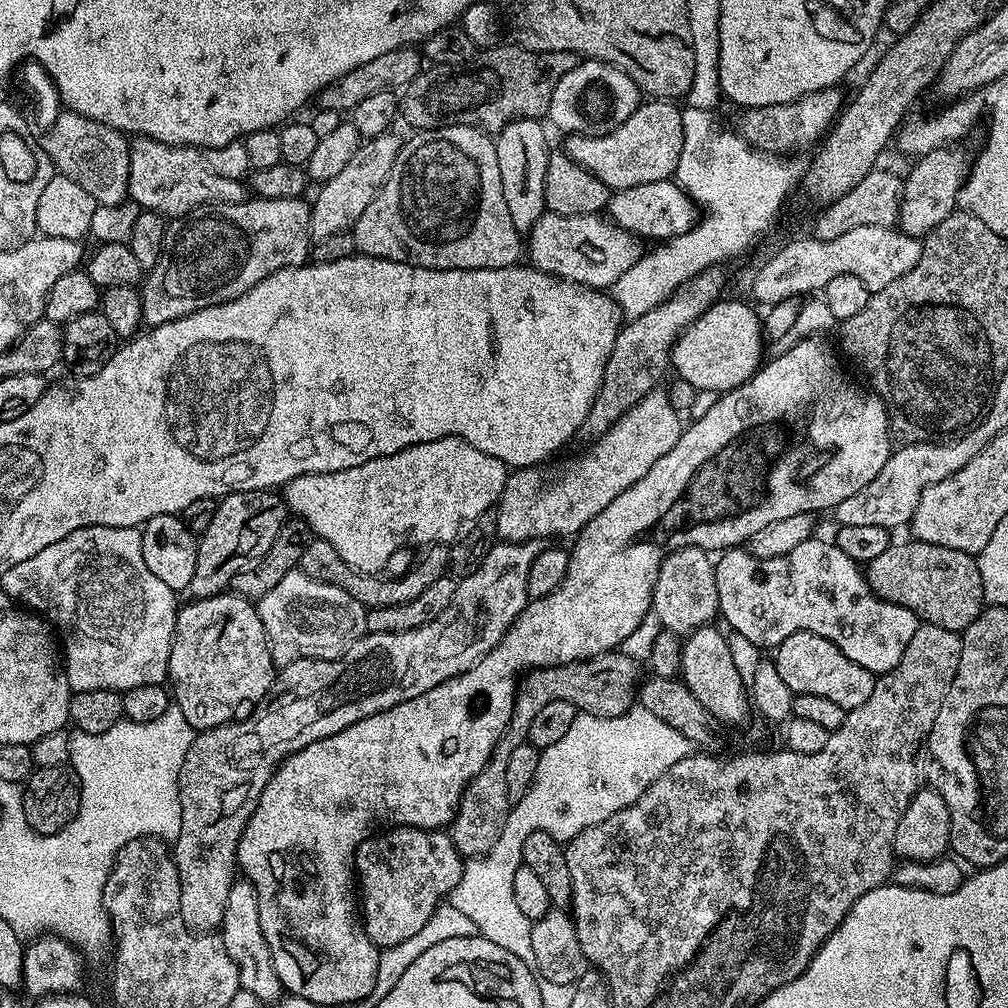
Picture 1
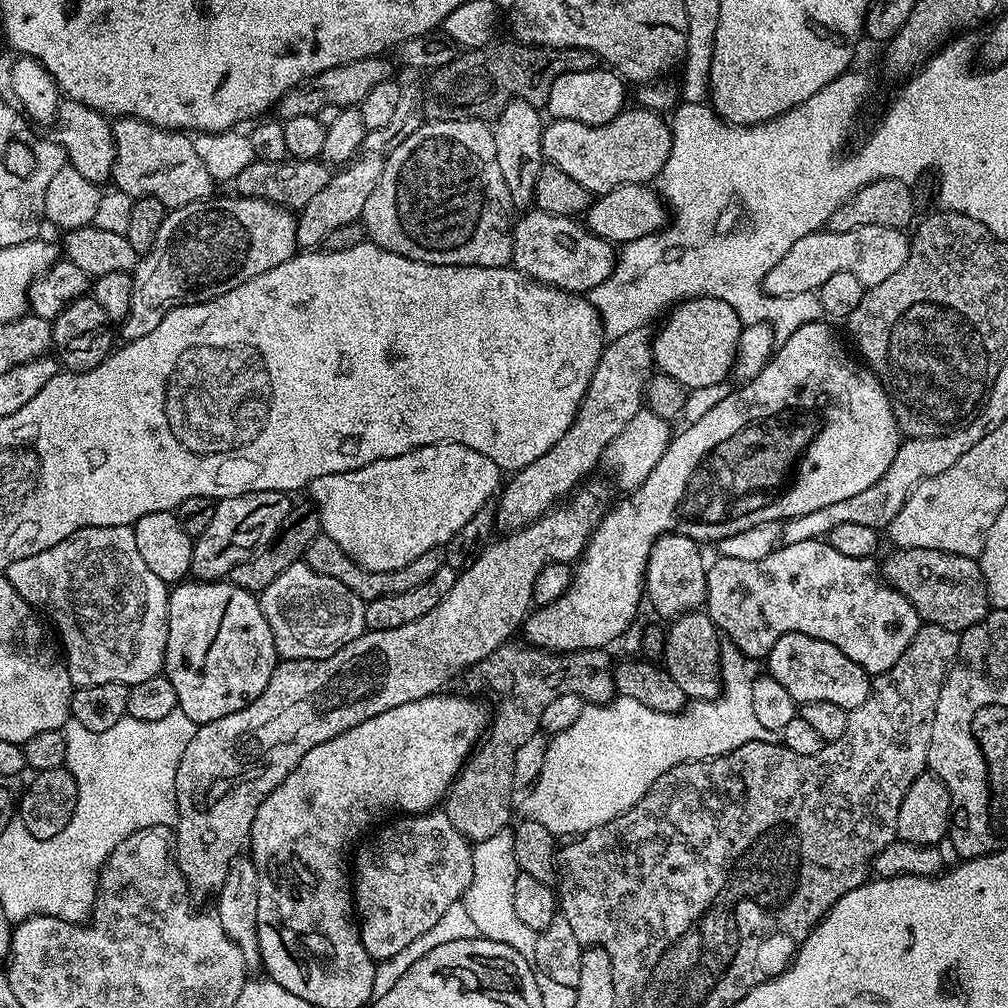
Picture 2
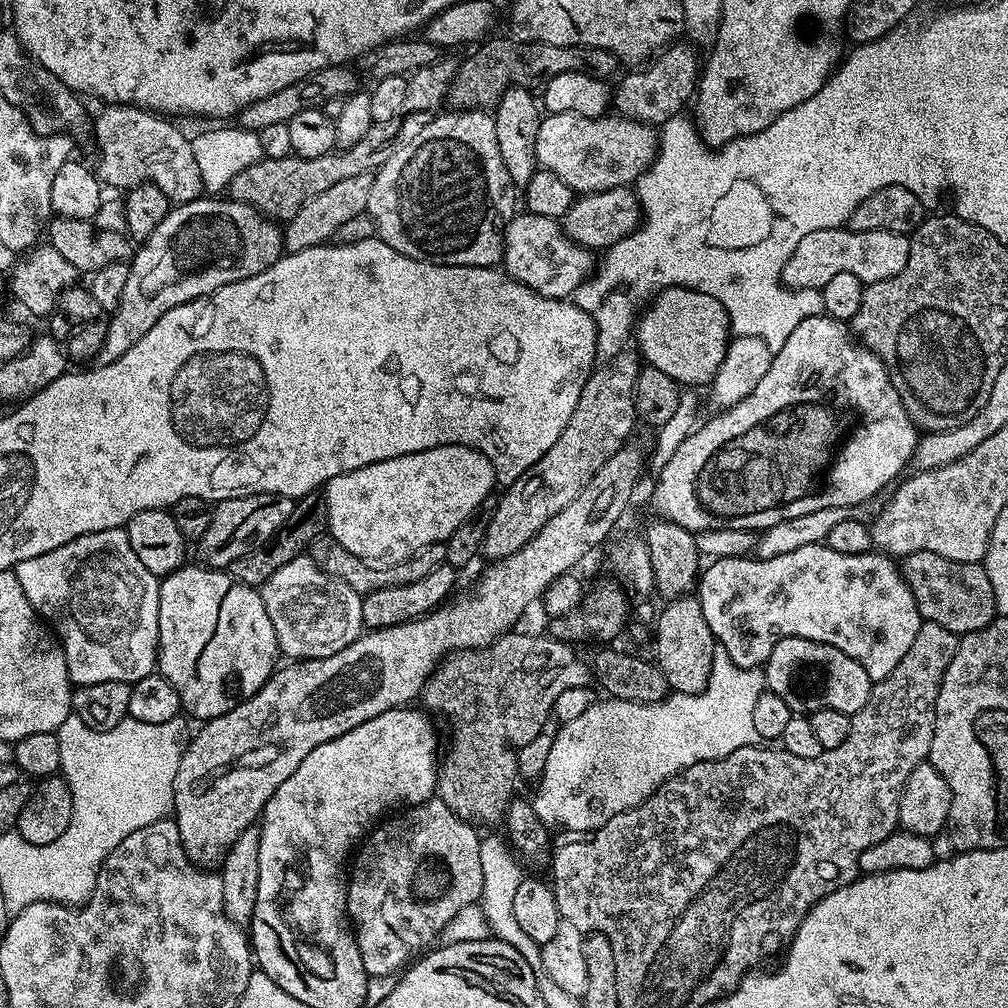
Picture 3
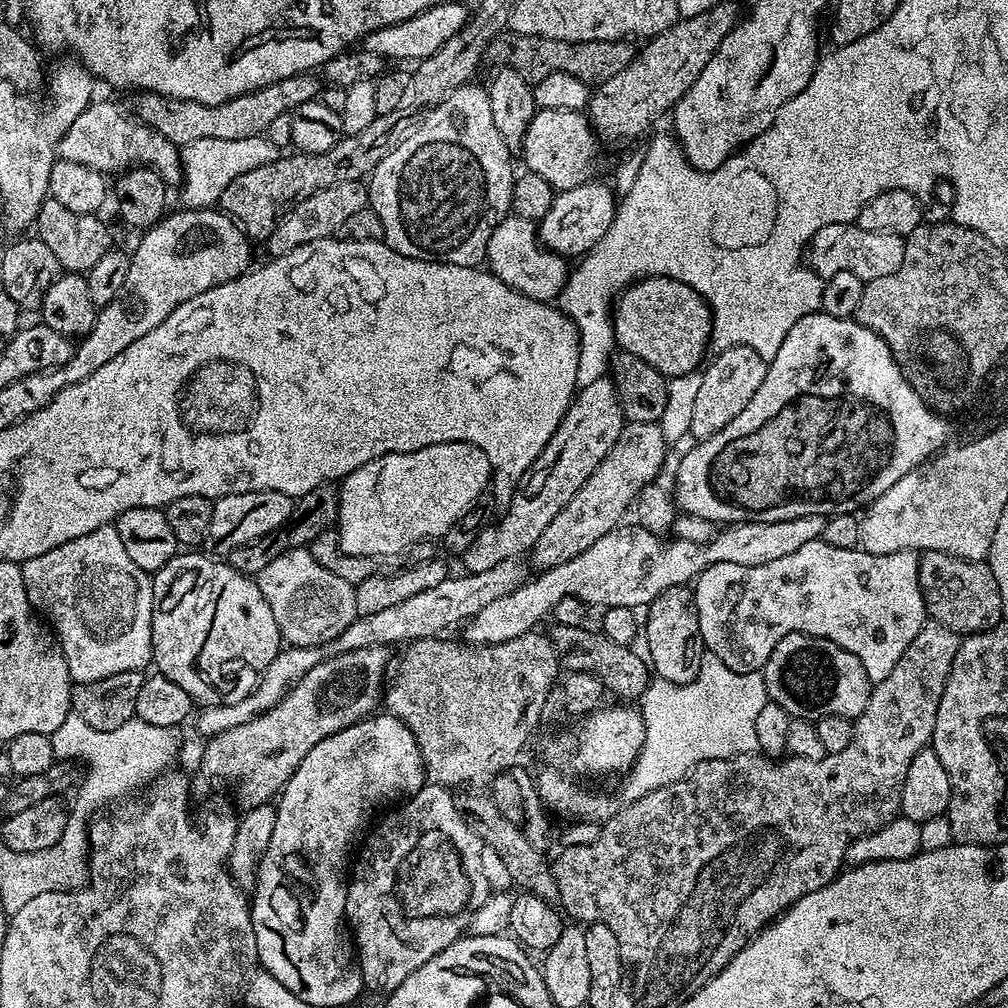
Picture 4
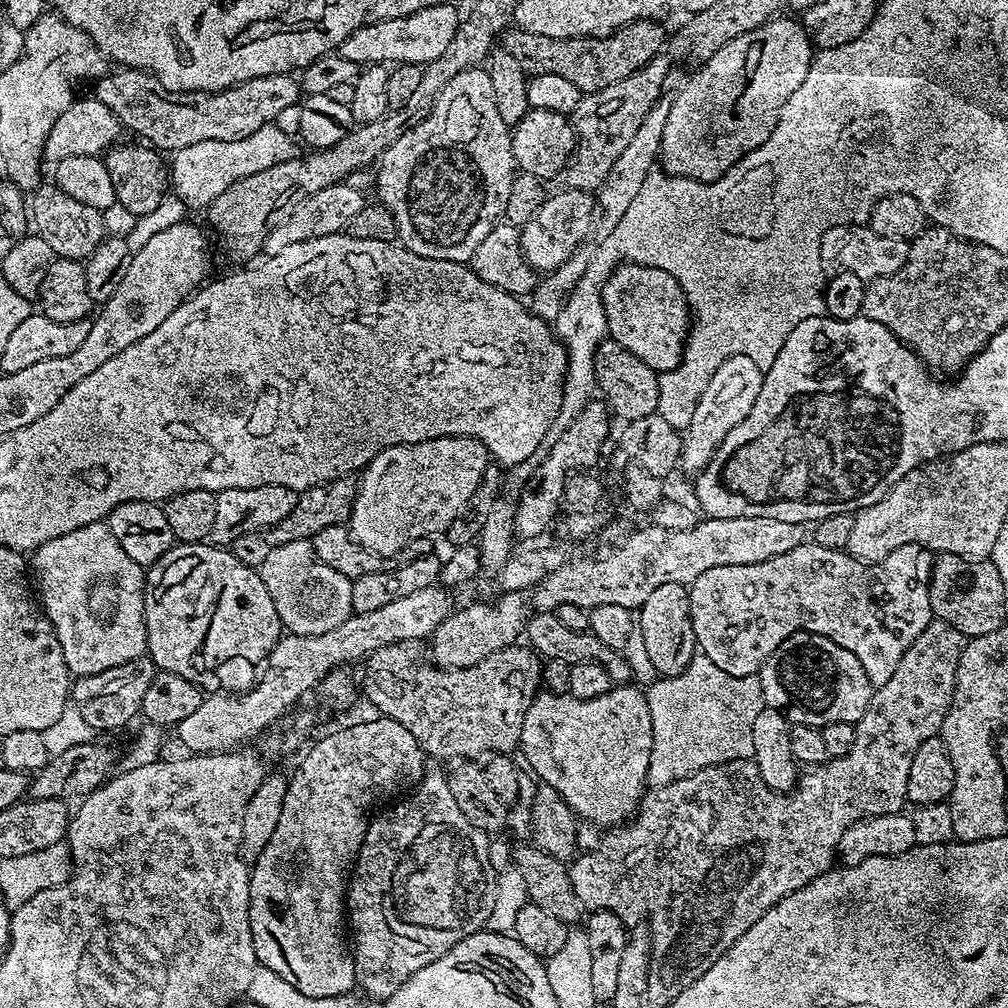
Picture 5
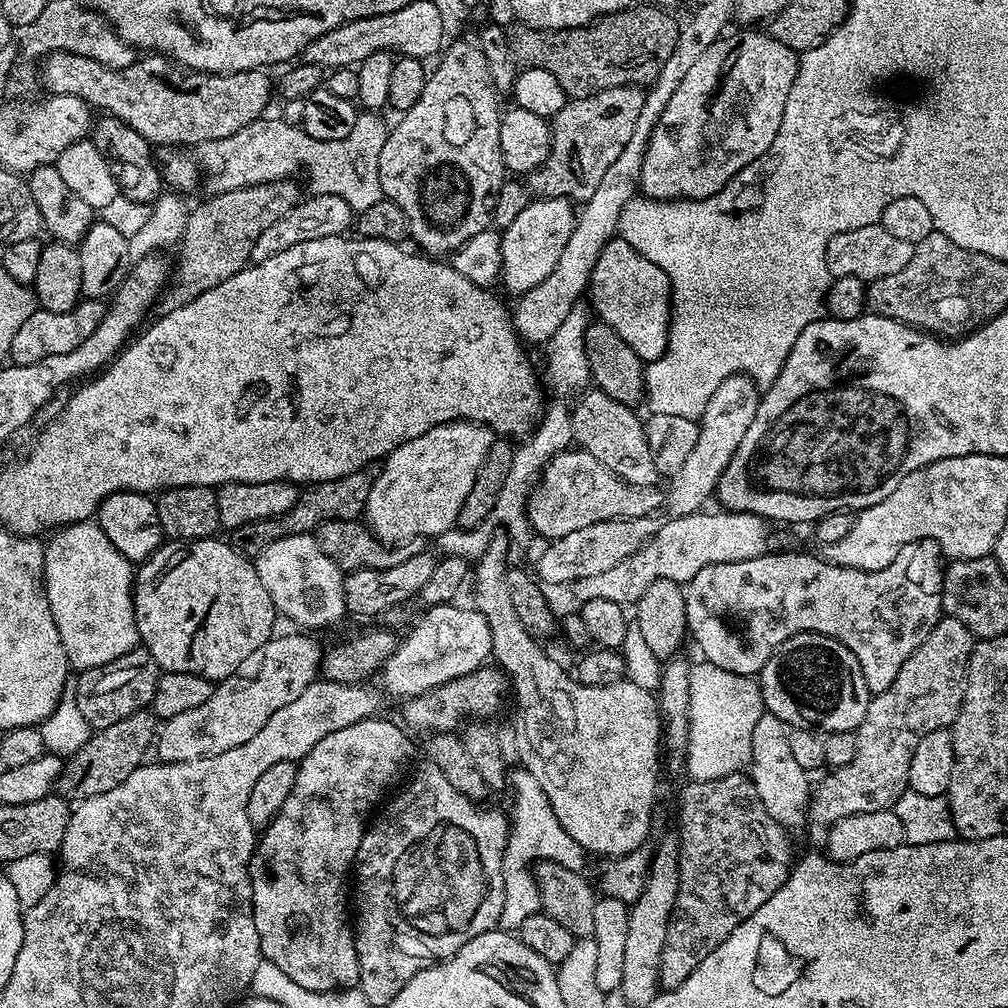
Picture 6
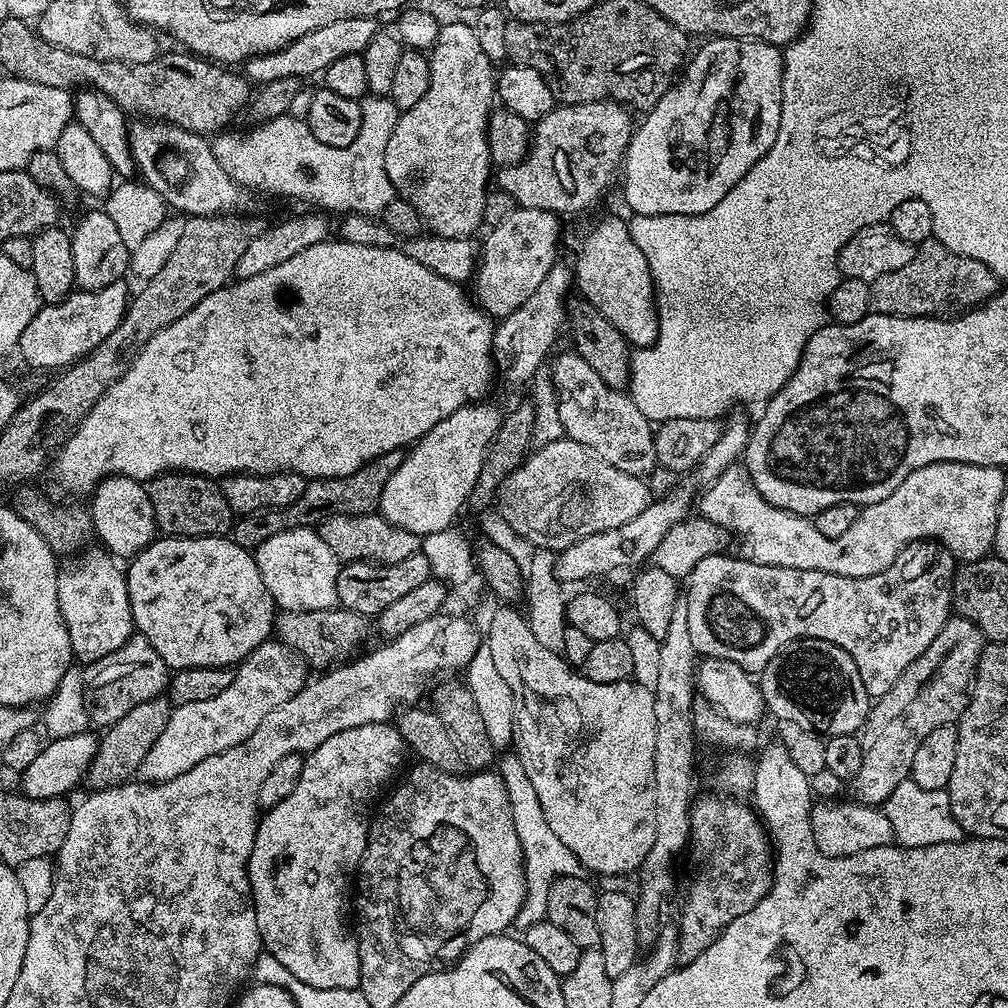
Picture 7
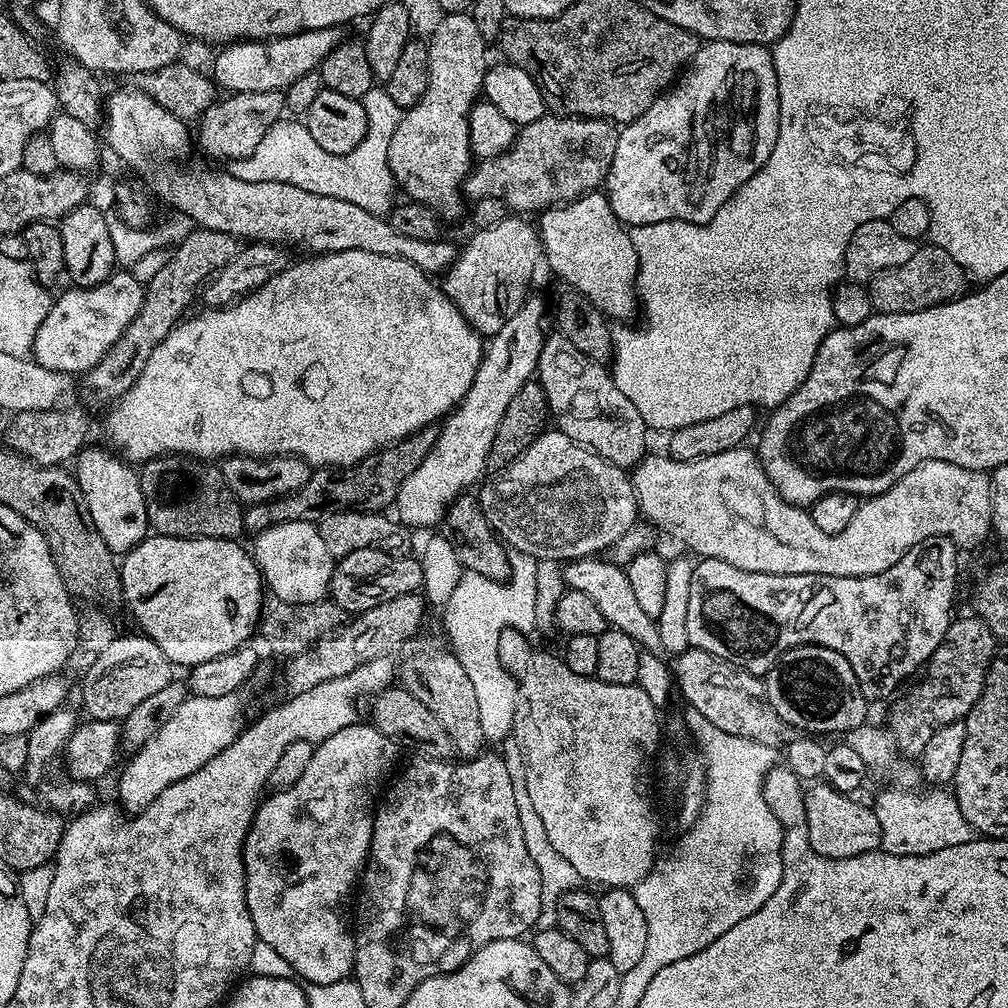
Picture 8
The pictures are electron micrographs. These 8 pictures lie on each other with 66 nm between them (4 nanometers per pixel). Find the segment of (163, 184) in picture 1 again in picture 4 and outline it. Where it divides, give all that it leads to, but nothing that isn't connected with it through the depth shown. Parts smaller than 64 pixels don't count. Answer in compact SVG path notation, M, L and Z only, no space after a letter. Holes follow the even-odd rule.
M97 99L86 110L78 113L58 141L59 159L82 162L94 170L105 174L123 173L137 166L152 168L160 175L165 184L176 186L181 183L184 167L180 164L180 148L170 142L158 130L144 124L135 115L123 112L108 100Z

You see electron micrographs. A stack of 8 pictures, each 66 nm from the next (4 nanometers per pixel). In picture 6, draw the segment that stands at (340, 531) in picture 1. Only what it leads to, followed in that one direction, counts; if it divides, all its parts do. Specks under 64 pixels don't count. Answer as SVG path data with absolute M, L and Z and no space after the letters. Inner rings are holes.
M452 420L426 430L426 434L389 452L379 465L380 473L375 473L370 498L366 498L364 507L363 519L372 535L382 544L395 546L415 541L417 536L435 538L453 531L458 510L462 510L462 502L466 502L466 494L470 494L470 486L474 486L474 478L478 478L478 470L493 442L492 429L471 420Z

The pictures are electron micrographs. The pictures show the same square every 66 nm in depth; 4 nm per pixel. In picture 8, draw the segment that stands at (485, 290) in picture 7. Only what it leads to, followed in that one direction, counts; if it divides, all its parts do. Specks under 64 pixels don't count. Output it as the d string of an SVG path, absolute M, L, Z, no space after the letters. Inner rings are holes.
M509 215L498 226L475 229L456 261L442 276L444 293L458 306L466 322L481 337L491 338L521 308L530 295L528 287L536 267L542 264L540 233L535 223L527 224L519 215Z

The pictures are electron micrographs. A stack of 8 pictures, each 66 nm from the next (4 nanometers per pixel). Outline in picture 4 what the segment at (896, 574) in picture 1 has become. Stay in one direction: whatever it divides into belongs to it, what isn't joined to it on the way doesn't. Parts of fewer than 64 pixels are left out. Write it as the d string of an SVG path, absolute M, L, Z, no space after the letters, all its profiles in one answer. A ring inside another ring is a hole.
M926 552L920 556L918 578L929 617L958 634L985 632L1005 619L1002 594L998 594L998 582L994 582L987 563L963 560L945 552Z

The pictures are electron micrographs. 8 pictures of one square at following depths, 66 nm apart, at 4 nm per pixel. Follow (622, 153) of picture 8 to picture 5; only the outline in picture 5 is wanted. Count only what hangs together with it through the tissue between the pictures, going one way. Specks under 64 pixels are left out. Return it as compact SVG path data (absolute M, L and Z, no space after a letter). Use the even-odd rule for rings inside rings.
M770 19L761 28L738 34L738 38L730 38L730 42L726 42L726 46L722 46L710 59L705 60L703 64L695 69L696 73L689 80L685 79L681 83L680 90L674 98L674 106L670 106L670 115L666 117L666 126L662 126L660 156L662 157L663 171L667 172L668 175L685 176L691 180L701 180L703 184L709 184L718 178L722 178L746 153L758 150L758 146L762 146L766 142L766 138L770 138L770 134L774 134L774 126L778 119L780 107L784 105L786 98L790 98L790 94L794 94L794 90L798 90L798 86L802 86L802 81L806 79L806 70L810 70L814 55L814 45L808 39L803 23L799 19L780 19Z

